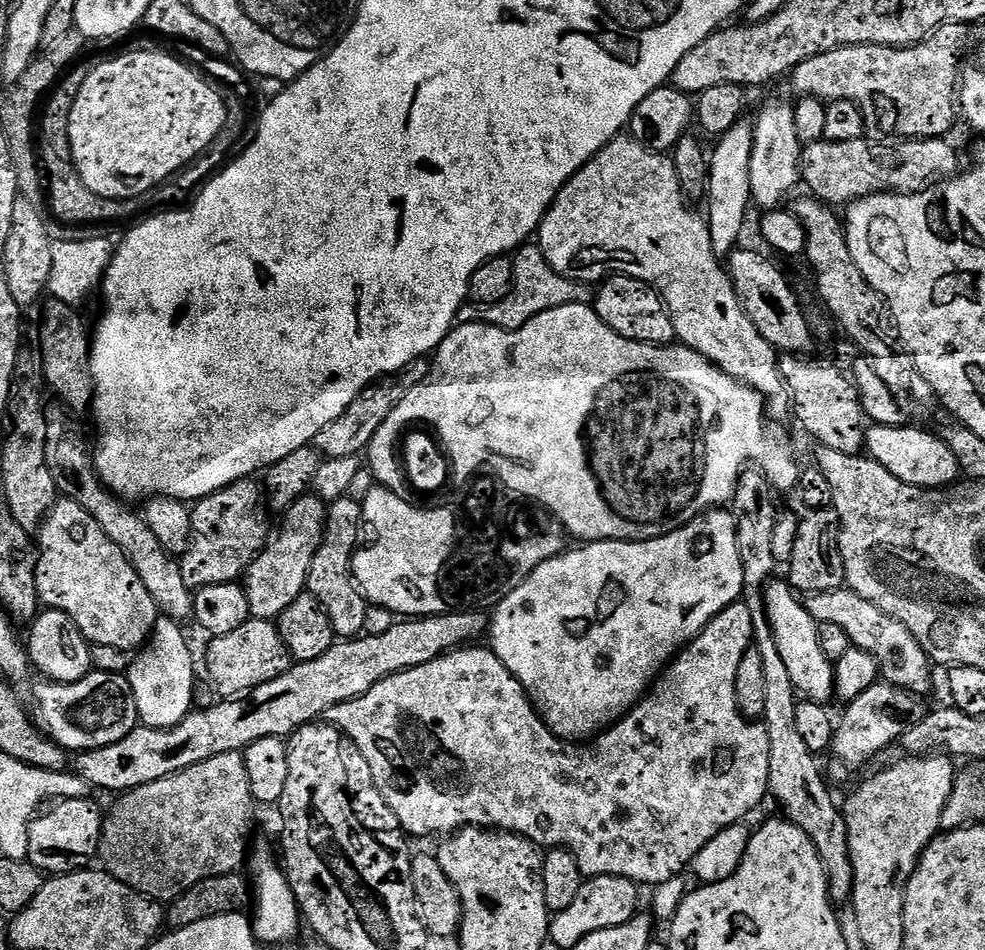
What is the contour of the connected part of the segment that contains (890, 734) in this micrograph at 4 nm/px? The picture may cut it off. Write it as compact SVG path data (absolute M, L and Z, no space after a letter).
M877 682L870 686L865 693L849 701L844 717L839 717L836 736L832 739L831 755L836 755L837 762L844 768L860 768L863 764L870 763L879 748L888 748L892 743L895 745L912 727L918 726L924 720L926 707L924 708L923 702L919 699L923 700L917 693L907 692L905 688L895 688L887 682Z

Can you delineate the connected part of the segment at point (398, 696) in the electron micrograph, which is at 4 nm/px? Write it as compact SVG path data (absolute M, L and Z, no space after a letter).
M737 602L722 610L696 636L695 640L679 653L662 675L652 685L644 699L624 717L623 720L612 725L595 741L596 752L591 752L588 746L581 746L576 742L559 740L548 729L547 724L538 715L533 701L510 670L506 670L503 662L492 653L491 647L461 646L438 657L434 662L423 664L410 670L402 670L366 690L364 696L351 700L345 704L334 706L326 716L331 723L341 730L350 730L350 735L356 747L365 754L370 754L377 765L389 760L392 764L404 767L404 808L402 820L407 831L413 837L432 836L435 832L451 834L461 828L479 826L501 832L515 832L518 836L525 836L533 844L544 850L565 848L572 852L578 862L580 871L585 877L617 876L630 878L641 886L655 886L666 882L670 878L681 875L691 865L692 860L699 854L706 842L714 838L714 834L722 834L722 830L731 824L739 824L769 795L768 779L770 778L770 734L760 722L749 722L740 713L740 706L736 703L736 679L738 666L742 658L754 644L752 619L750 610L743 602Z

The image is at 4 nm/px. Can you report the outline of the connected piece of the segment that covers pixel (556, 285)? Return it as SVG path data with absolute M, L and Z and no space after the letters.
M529 242L521 245L513 257L515 266L515 282L506 298L493 305L487 305L480 316L483 323L498 325L500 328L516 331L526 324L530 318L545 313L546 310L566 304L591 305L595 301L595 289L588 284L570 281L558 274L545 260L545 253L538 244Z

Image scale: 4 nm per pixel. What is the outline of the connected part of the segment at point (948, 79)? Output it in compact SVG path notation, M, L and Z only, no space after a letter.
M944 24L920 44L911 48L884 48L881 44L851 44L826 54L818 54L793 69L790 74L792 88L799 97L815 96L825 102L850 100L868 114L874 108L876 124L888 138L939 139L949 135L958 118L958 85L962 79L960 59L968 48L969 25Z

